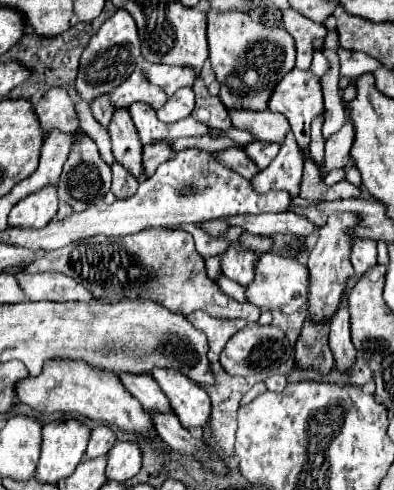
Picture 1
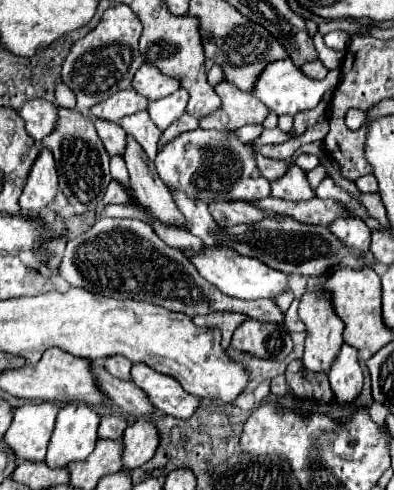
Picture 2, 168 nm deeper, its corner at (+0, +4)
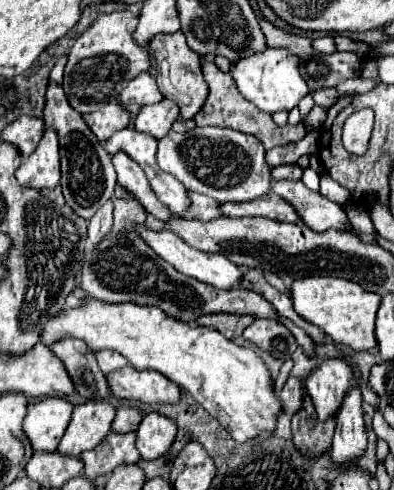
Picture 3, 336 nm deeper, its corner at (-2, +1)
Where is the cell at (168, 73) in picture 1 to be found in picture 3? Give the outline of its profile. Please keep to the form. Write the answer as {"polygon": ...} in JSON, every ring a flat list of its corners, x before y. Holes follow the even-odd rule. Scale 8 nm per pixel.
{"polygon":[[149,72,139,74,135,80,131,80,131,84,127,84,127,88,123,88,123,92,119,94,119,102,123,106,129,104,139,104,139,106,147,106,147,104,157,104,163,100,163,94,159,92,155,78]]}

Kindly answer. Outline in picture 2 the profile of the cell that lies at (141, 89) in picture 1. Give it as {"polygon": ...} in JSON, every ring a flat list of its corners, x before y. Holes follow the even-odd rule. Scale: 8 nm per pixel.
{"polygon":[[133,89,127,91,117,91,113,93,109,99,97,103,91,107,91,113,99,119,107,119,107,121,121,121,125,115,143,111,149,107,149,99,141,97,139,93,133,93]]}

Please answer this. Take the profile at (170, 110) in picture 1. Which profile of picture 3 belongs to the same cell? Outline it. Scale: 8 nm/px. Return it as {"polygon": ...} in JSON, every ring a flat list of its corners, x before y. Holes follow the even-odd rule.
{"polygon":[[161,100,151,106,143,106,141,112,137,114,133,128,137,132,151,134,153,138,161,140,173,126,173,122,179,118,179,108,173,100]]}

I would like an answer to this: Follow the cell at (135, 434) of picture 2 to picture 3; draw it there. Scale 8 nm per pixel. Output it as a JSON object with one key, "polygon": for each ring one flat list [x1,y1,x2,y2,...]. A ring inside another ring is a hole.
{"polygon":[[149,412,137,428,137,450,143,460,155,460,171,448,175,436,175,420,159,412]]}

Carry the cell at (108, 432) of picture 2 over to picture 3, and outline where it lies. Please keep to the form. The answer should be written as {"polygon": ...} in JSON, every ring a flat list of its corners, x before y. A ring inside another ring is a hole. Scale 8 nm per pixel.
{"polygon":[[121,406,117,410,117,416,113,420,111,430,113,432,135,432,137,426,143,420,143,412,137,408,129,408,129,406]]}

